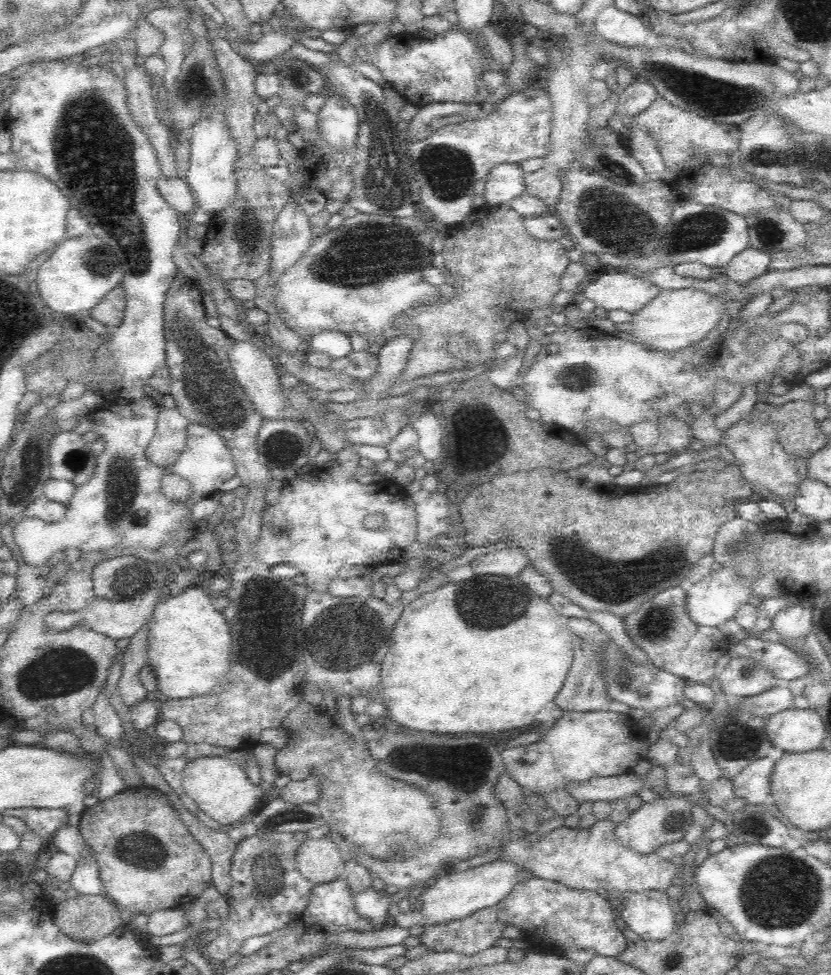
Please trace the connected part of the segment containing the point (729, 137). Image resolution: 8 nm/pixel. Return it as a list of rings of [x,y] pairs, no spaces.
[[[662,95],[654,98],[654,102],[640,113],[636,118],[629,121],[623,121],[625,127],[642,126],[654,137],[659,146],[666,172],[664,172],[664,180],[667,183],[681,177],[684,170],[691,166],[688,160],[692,154],[704,154],[705,152],[734,152],[739,148],[740,129],[739,125],[732,123],[719,123],[714,119],[702,118],[698,114],[678,108],[676,105],[670,104]]]

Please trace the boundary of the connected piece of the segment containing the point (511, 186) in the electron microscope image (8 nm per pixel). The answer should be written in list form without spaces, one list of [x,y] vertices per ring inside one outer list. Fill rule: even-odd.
[[[502,163],[486,176],[483,196],[487,204],[509,203],[525,191],[524,170],[519,164]]]

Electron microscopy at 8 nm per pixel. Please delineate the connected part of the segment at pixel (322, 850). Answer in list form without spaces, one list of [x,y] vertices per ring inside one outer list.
[[[306,838],[297,851],[298,871],[313,885],[343,877],[345,861],[331,838]]]

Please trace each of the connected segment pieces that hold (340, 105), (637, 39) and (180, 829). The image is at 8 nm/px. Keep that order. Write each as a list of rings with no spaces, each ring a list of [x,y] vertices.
[[[331,91],[317,114],[316,130],[322,135],[322,140],[330,143],[334,149],[350,150],[358,138],[357,111],[344,97],[338,97]]]
[[[613,4],[598,12],[598,16],[594,18],[594,30],[604,41],[618,43],[621,46],[657,45],[648,25],[638,16],[618,10]]]
[[[124,788],[118,795],[85,807],[79,831],[99,867],[104,894],[134,914],[189,905],[211,884],[212,864],[204,847],[158,790]]]

